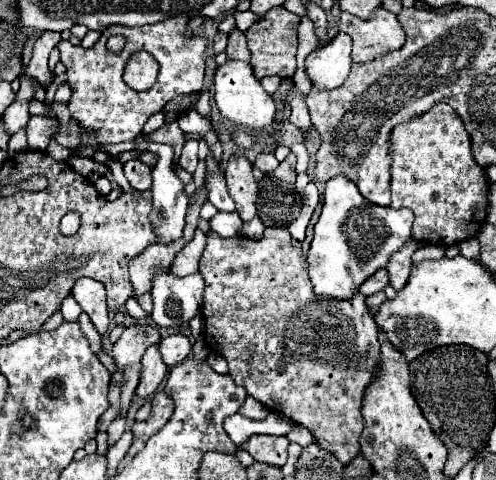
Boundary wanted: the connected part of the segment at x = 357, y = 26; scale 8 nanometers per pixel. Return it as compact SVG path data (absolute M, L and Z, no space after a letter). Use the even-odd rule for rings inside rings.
M378 8L378 12L374 12L370 20L360 20L348 12L342 12L340 32L346 32L354 42L354 62L366 62L376 54L398 50L406 40L404 28L398 18L384 8Z

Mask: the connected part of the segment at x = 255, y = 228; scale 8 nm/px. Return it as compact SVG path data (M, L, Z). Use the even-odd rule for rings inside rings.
M252 218L250 222L244 222L242 226L242 234L248 238L260 238L264 232L264 224L258 218Z

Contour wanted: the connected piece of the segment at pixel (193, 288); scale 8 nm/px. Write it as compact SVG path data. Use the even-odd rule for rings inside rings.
M172 270L154 272L150 294L154 302L150 318L158 326L180 328L200 312L204 280L200 274L180 278Z

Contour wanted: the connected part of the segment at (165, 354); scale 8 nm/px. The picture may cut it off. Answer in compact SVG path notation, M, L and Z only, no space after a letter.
M172 334L168 338L162 338L160 344L158 344L158 350L160 350L160 356L162 360L172 368L174 364L182 362L188 354L190 354L190 340L184 336L184 334Z

